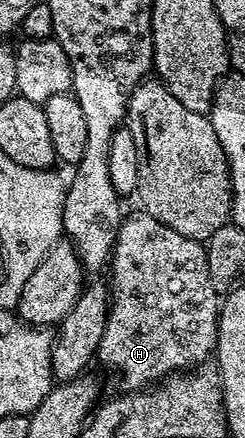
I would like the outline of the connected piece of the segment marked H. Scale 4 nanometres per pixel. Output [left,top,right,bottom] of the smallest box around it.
[97,211,221,391]

